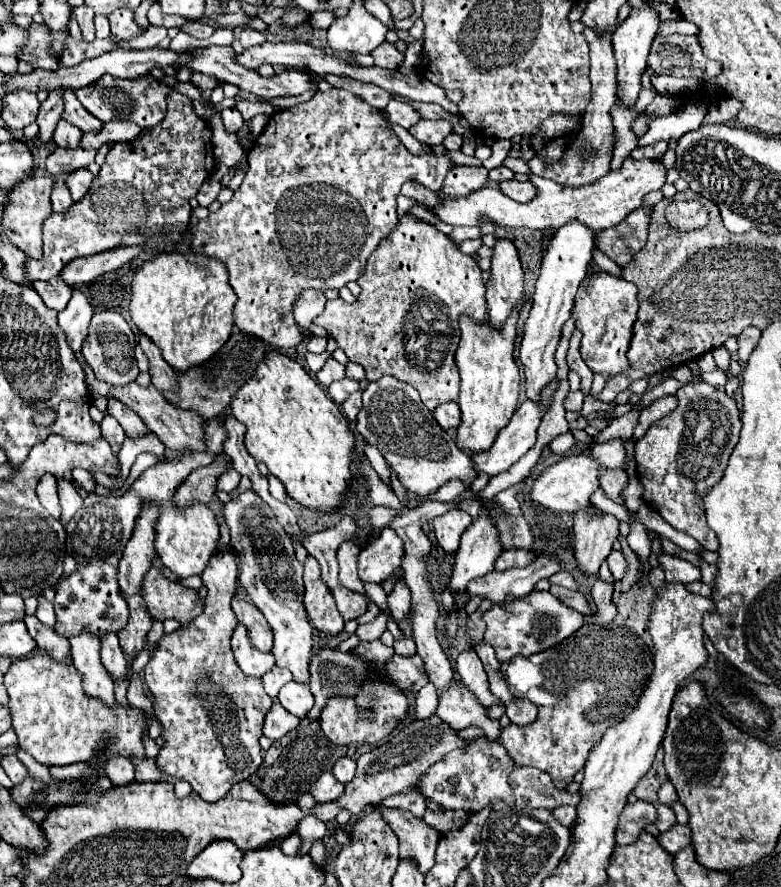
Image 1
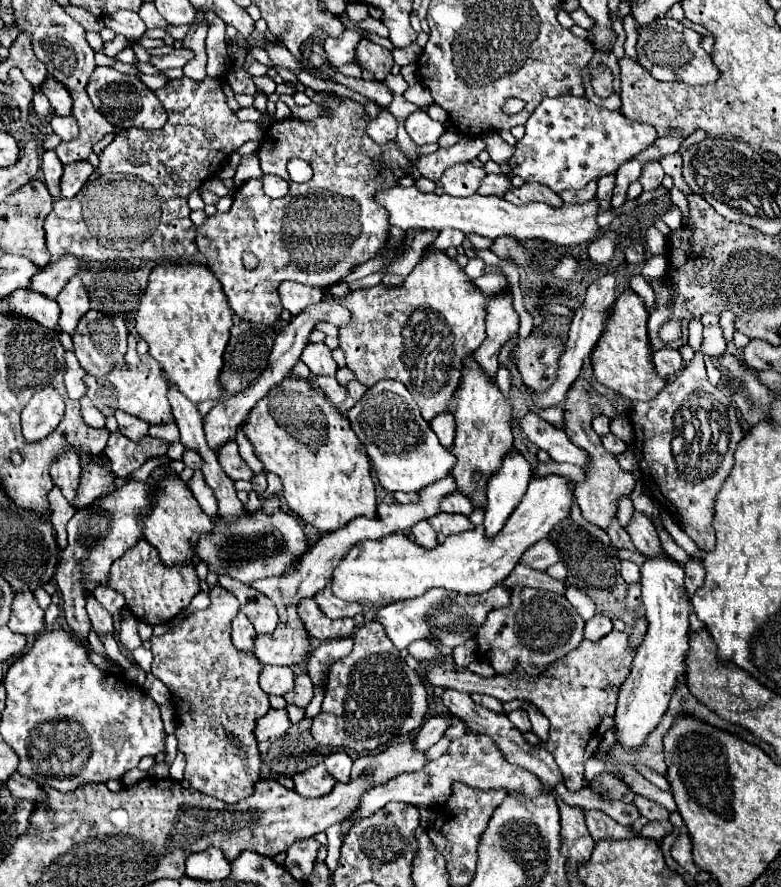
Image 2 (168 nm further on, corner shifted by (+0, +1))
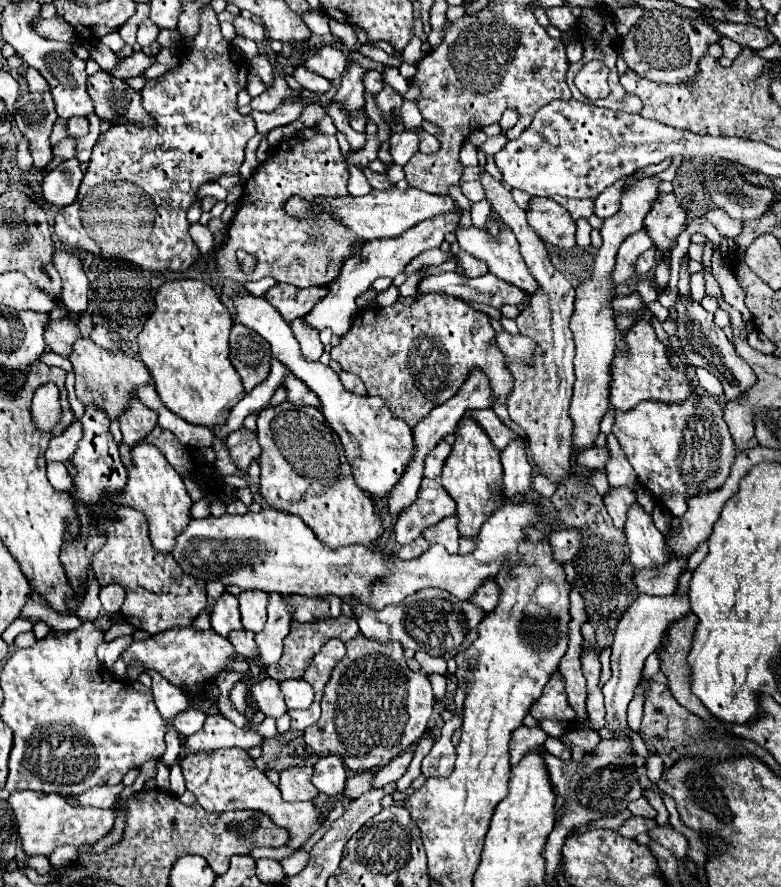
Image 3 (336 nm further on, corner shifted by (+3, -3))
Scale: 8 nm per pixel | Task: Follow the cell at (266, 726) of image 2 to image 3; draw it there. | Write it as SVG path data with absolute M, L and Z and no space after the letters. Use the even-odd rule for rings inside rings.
M221 714L207 716L203 728L193 736L187 736L183 742L183 754L177 756L177 762L183 756L197 754L197 752L213 752L219 748L253 748L261 746L263 738L253 730L245 730L235 726L231 720L223 718Z

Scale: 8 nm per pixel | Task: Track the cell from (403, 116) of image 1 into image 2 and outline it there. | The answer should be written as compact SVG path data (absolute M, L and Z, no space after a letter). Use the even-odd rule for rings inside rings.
M382 108L380 116L374 122L368 124L368 134L378 144L394 140L396 138L396 130L398 130L398 120L392 116L392 112L388 108Z

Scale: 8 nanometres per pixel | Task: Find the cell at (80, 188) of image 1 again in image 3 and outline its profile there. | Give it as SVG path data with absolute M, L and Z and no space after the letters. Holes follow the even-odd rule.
M65 160L53 172L45 174L41 180L41 194L49 204L59 208L69 206L77 198L83 172L79 170L79 160Z

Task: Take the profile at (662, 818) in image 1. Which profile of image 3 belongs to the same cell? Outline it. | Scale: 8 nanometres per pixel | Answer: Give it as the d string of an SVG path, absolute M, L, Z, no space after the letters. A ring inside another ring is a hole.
M639 798L639 800L629 802L629 810L633 816L643 816L643 818L655 818L657 816L657 812L651 808L647 798Z

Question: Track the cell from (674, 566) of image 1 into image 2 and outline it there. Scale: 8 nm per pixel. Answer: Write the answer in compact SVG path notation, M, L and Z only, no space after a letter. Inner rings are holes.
M634 512L632 520L628 522L626 532L630 534L630 538L640 554L644 554L644 556L664 556L666 554L660 544L654 524L642 512Z

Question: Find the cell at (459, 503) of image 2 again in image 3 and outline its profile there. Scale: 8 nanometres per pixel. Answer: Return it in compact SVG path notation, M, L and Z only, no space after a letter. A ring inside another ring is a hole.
M423 478L417 500L395 522L395 540L399 544L409 544L419 538L425 528L447 516L455 516L455 500L445 492L445 488L441 488L439 478Z

